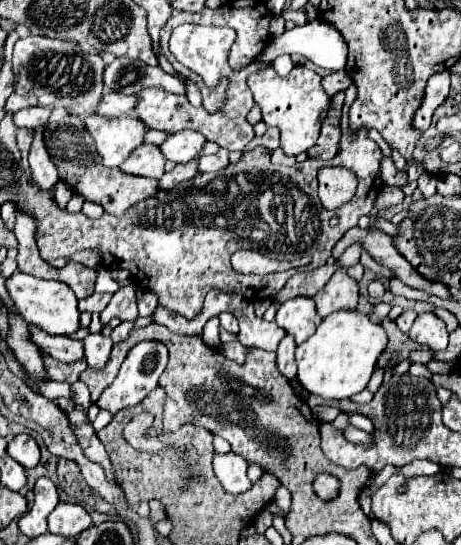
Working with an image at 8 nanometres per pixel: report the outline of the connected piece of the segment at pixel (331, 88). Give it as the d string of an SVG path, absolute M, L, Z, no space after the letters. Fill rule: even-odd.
M336 71L336 73L330 73L328 77L322 79L322 87L324 87L324 91L326 91L330 97L334 97L338 91L348 89L350 85L352 85L352 79L348 77L346 71Z

